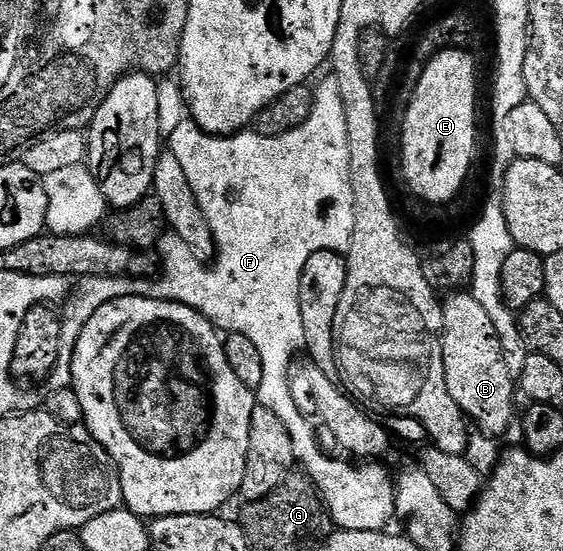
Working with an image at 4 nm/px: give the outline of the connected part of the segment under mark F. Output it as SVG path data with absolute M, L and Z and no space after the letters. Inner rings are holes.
M334 79L324 81L320 86L315 86L314 92L314 107L310 119L306 119L306 123L302 123L297 129L291 129L289 133L283 133L277 137L263 137L255 131L241 131L233 133L230 137L216 137L213 133L202 131L196 126L196 122L189 119L174 127L167 134L167 148L178 158L178 163L182 163L182 167L186 170L186 179L190 179L190 187L194 191L194 195L198 199L198 207L202 211L202 215L207 219L212 227L212 236L216 238L216 255L213 269L208 269L205 273L200 273L195 277L192 274L192 261L194 262L194 254L190 247L186 247L186 243L179 235L171 231L165 232L164 238L161 239L158 246L158 254L164 260L164 274L157 279L156 285L151 285L151 280L137 279L131 275L126 277L82 277L75 282L76 290L68 297L68 302L64 305L64 313L62 309L62 324L64 326L64 334L62 335L62 347L58 355L58 363L54 367L50 378L50 385L53 390L66 389L72 383L72 356L76 350L76 341L82 335L82 327L86 327L86 323L90 323L90 318L93 317L94 311L98 311L98 307L106 307L106 303L110 303L114 299L122 299L123 297L156 297L159 301L177 301L180 305L190 307L194 311L198 311L203 317L208 320L211 325L215 325L217 330L223 331L225 334L237 333L238 335L246 335L246 339L250 339L254 343L254 347L258 347L259 353L262 354L262 383L256 388L255 395L259 405L266 407L270 411L274 411L274 415L278 415L278 419L282 419L282 423L286 427L286 431L290 431L290 439L294 443L294 455L296 456L296 465L312 480L314 487L320 492L320 498L324 501L324 508L327 516L336 524L337 530L345 529L346 531L384 531L389 528L388 525L394 521L396 517L396 487L394 484L393 474L388 474L384 469L355 469L351 465L353 462L339 461L336 457L331 457L326 450L320 446L320 441L316 438L317 426L311 425L308 422L308 417L302 410L296 406L297 394L294 392L292 383L292 367L297 360L296 349L298 351L304 349L304 332L302 331L302 311L300 310L300 284L302 283L302 271L306 271L306 262L310 260L310 255L314 255L318 251L334 251L335 253L347 254L350 243L354 239L354 219L356 218L356 204L354 203L354 187L352 186L352 172L350 171L350 143L348 142L348 128L346 127L346 107L342 107L342 91L338 87L338 83Z

